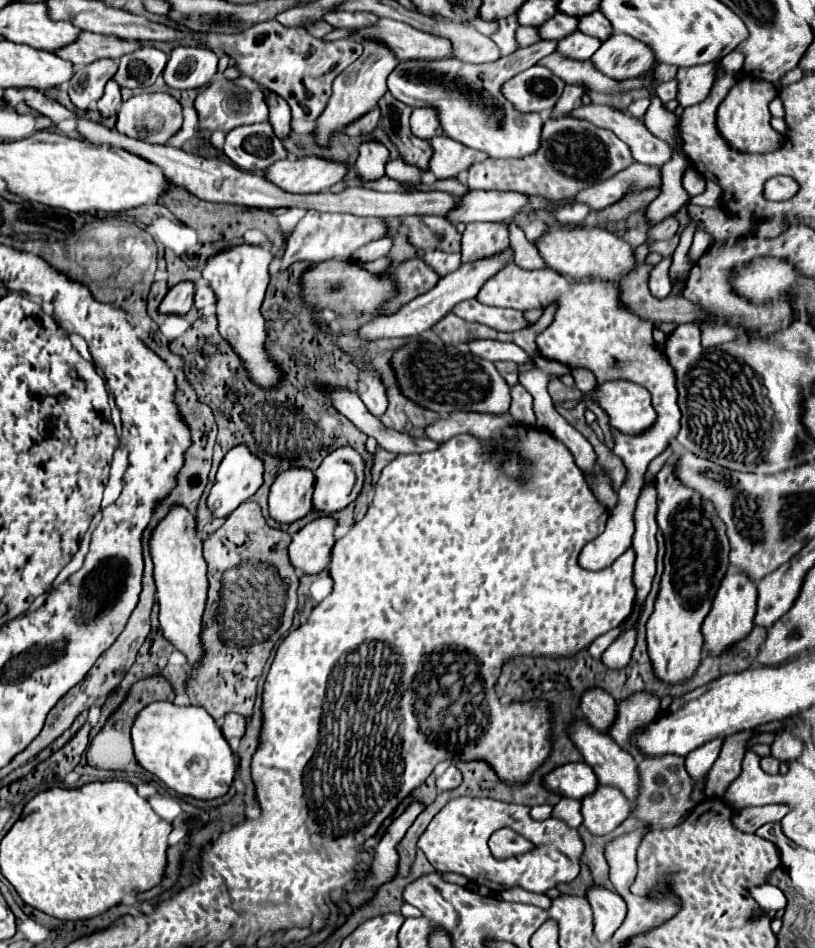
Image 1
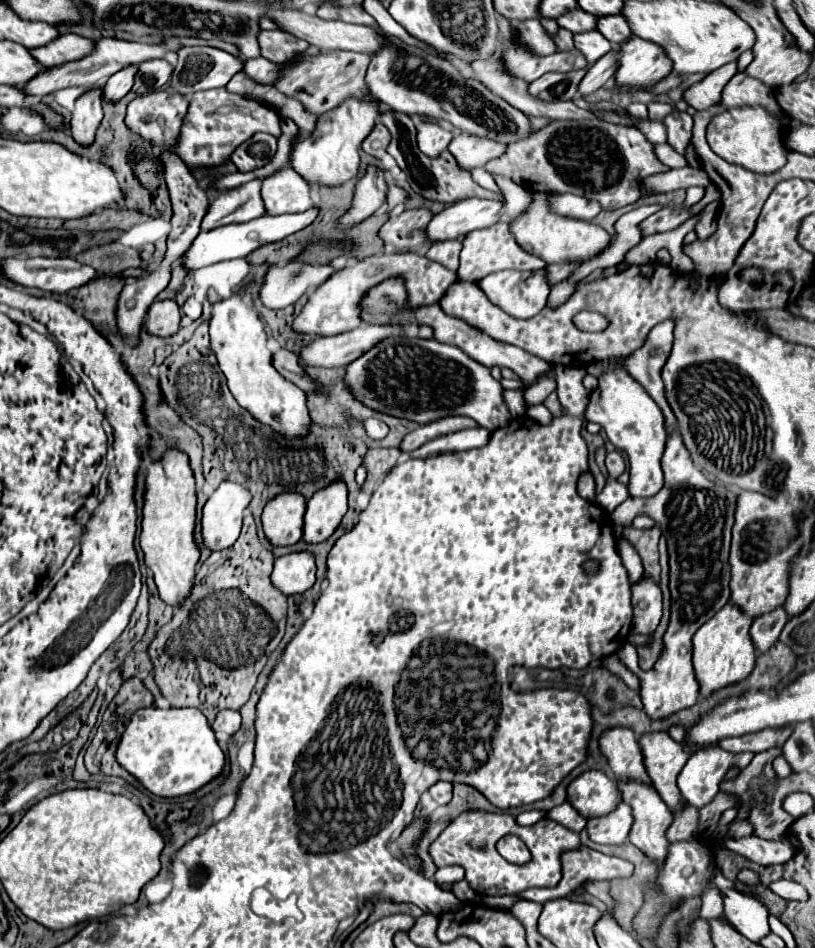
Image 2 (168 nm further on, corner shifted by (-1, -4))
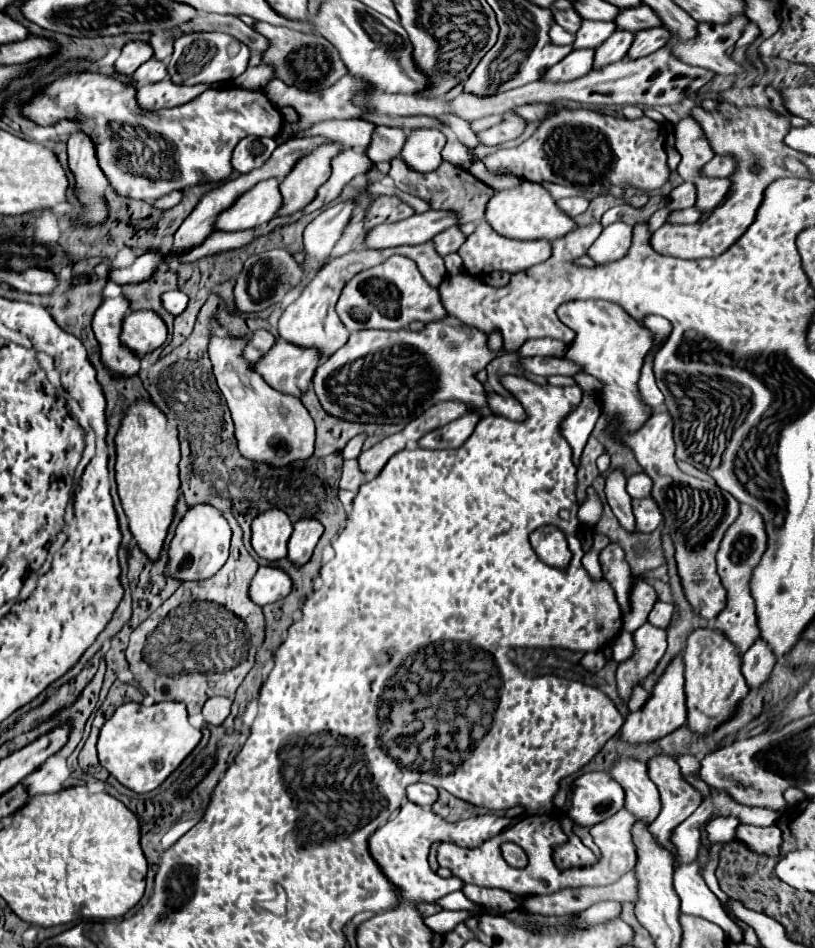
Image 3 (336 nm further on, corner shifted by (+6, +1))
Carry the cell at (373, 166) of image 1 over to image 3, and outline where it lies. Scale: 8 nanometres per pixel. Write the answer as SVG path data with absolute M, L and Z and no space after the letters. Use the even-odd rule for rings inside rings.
M345 201L345 203L337 203L335 207L327 207L317 219L313 219L303 235L303 247L305 247L305 261L301 263L303 273L305 273L305 281L309 281L309 277L319 271L327 259L331 257L331 249L333 245L339 241L339 237L343 235L351 213L353 213L353 203Z

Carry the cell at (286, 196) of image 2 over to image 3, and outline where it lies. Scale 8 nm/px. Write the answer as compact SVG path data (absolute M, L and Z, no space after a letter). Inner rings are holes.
M277 179L259 181L255 187L239 195L227 211L221 211L215 219L213 231L235 233L255 229L269 223L281 207L281 191Z

